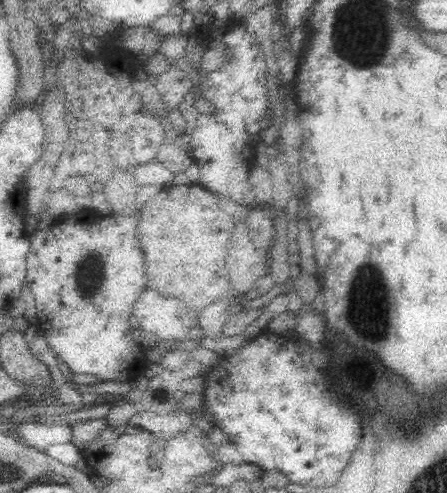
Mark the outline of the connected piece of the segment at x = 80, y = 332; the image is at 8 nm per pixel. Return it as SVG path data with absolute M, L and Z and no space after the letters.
M113 212L113 216L109 218L97 218L97 216L87 216L87 218L79 218L79 220L71 220L71 222L61 222L61 224L55 224L49 232L37 232L31 236L31 244L29 252L26 256L26 282L33 293L35 300L36 314L43 329L43 338L47 343L50 352L63 360L69 367L69 370L73 374L93 374L99 378L99 380L111 380L111 381L125 381L128 379L137 379L145 373L147 370L148 359L145 355L145 342L135 342L131 337L131 314L133 314L133 302L139 298L139 292L141 292L148 284L147 274L145 274L145 259L143 258L143 245L139 236L137 236L137 220L131 218L131 216L119 216L117 212Z

